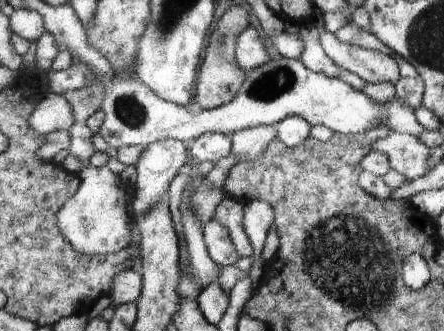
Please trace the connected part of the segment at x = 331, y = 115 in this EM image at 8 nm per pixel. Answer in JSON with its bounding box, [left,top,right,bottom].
[47,57,425,147]

